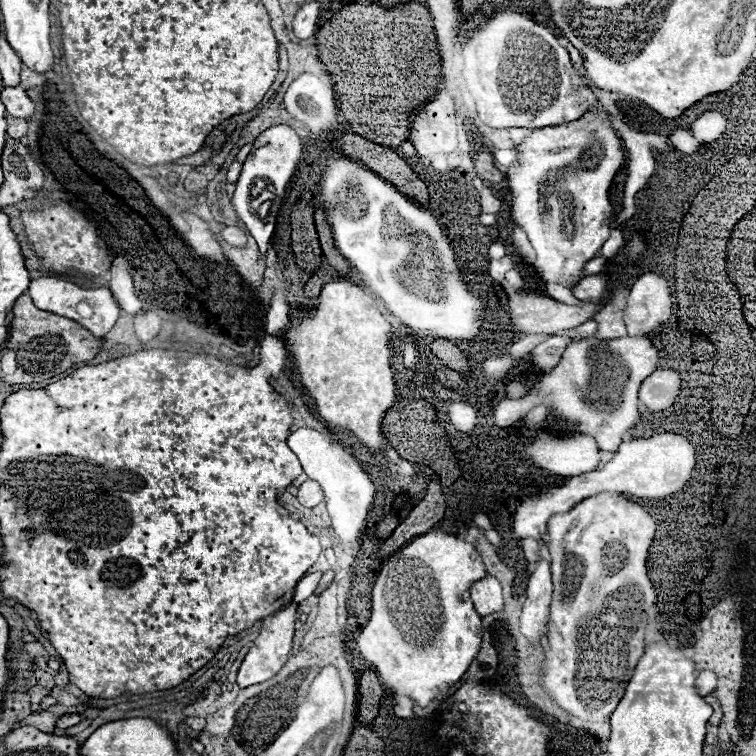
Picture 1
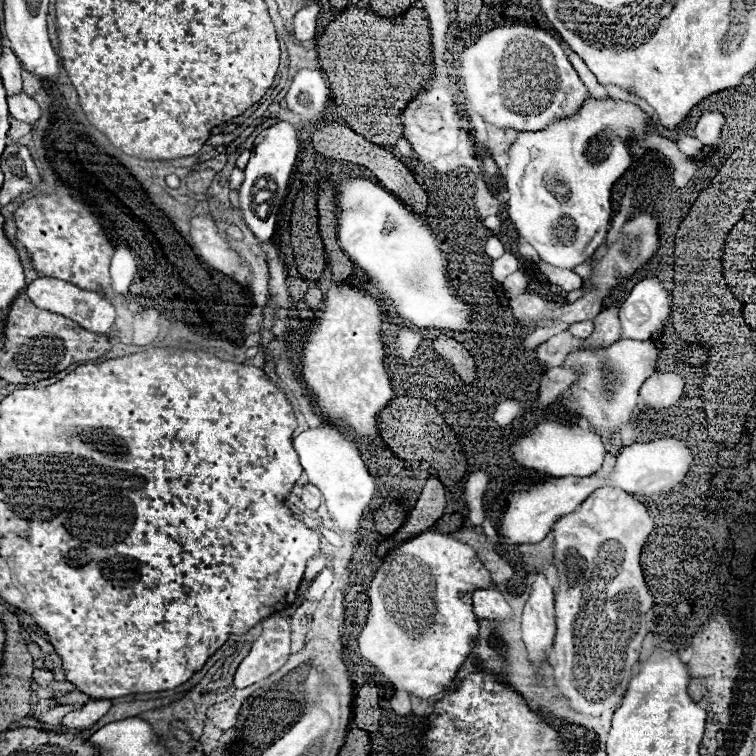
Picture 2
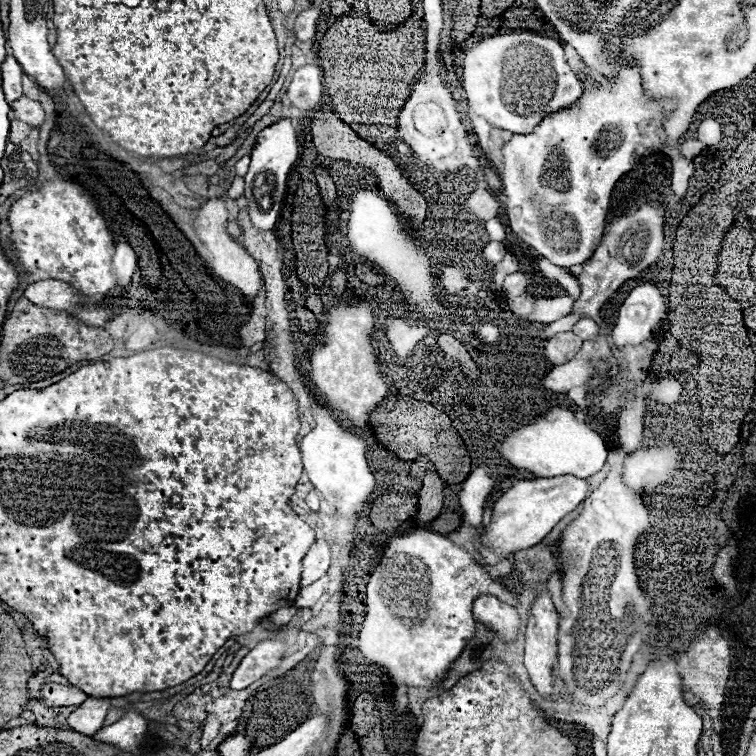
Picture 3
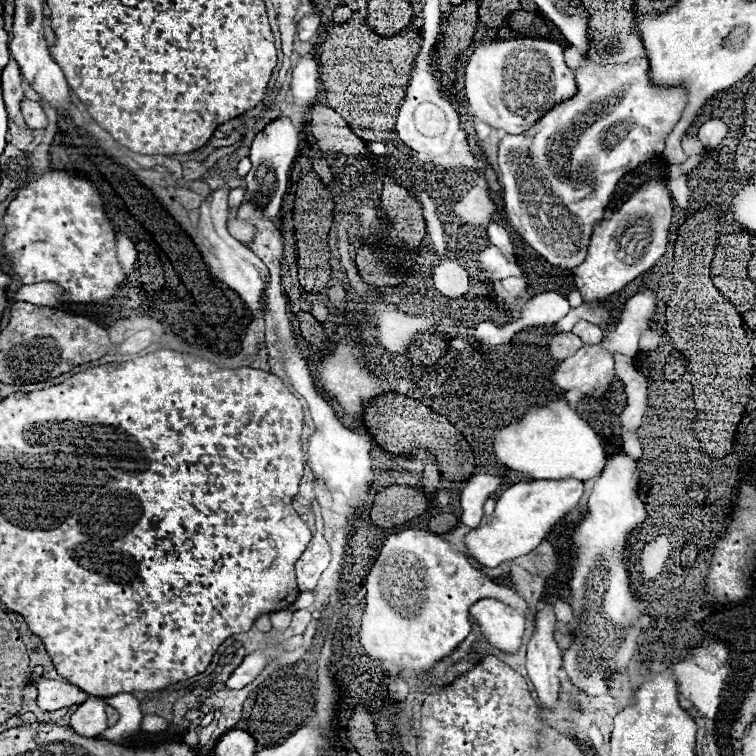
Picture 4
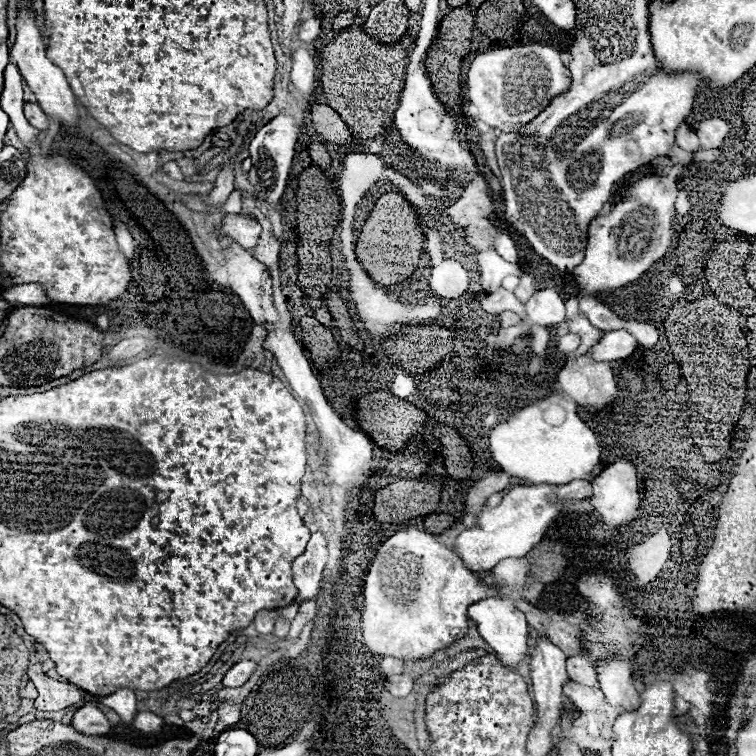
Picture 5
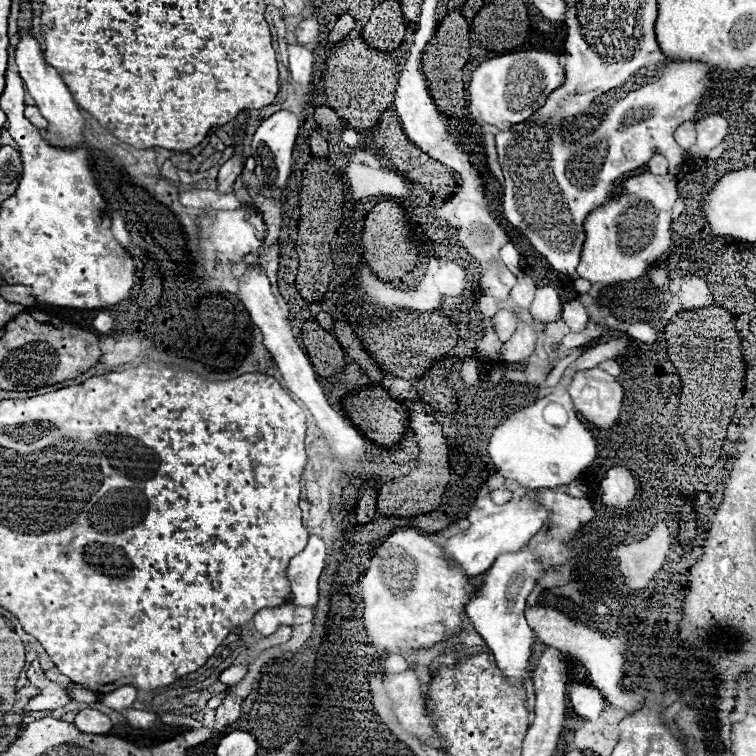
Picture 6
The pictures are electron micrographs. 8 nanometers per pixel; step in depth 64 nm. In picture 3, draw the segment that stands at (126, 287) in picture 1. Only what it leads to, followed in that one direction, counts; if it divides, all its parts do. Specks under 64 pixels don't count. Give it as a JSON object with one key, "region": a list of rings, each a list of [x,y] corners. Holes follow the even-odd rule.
{"region":[[[118,242],[116,244],[116,254],[112,258],[112,270],[118,280],[118,288],[124,288],[130,284],[132,274],[136,270],[136,254],[130,248],[128,242]]]}

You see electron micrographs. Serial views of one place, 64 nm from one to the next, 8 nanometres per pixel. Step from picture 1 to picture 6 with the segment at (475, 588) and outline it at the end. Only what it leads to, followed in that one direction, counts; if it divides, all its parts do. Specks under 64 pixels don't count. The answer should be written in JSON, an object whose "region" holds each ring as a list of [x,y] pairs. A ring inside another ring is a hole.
{"region":[[[566,486],[556,488],[556,490],[546,490],[540,494],[538,502],[546,510],[550,510],[548,522],[528,542],[524,550],[516,554],[504,554],[494,562],[494,566],[484,576],[480,594],[476,594],[470,606],[466,606],[466,614],[472,626],[488,644],[490,652],[494,654],[498,662],[498,668],[502,670],[502,674],[506,674],[514,682],[524,682],[530,656],[532,656],[530,652],[536,642],[534,632],[526,624],[526,618],[524,618],[526,596],[532,592],[532,588],[536,586],[536,580],[544,574],[548,566],[564,564],[572,558],[572,548],[568,546],[568,542],[576,538],[580,528],[594,518],[594,508],[588,498],[574,498],[574,496],[568,496],[564,490]]]}

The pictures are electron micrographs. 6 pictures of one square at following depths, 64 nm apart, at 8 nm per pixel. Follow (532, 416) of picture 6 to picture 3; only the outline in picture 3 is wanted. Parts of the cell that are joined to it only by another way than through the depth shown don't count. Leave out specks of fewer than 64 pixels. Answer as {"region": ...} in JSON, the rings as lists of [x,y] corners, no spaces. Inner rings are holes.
{"region":[[[644,282],[636,286],[618,310],[612,346],[640,344],[652,336],[652,330],[664,320],[666,302],[658,286]],[[560,406],[550,408],[544,416],[536,418],[528,426],[510,432],[502,442],[500,454],[516,468],[530,470],[538,478],[554,478],[566,474],[590,478],[592,474],[600,472],[606,462],[604,440],[592,428],[578,422],[570,410]]]}

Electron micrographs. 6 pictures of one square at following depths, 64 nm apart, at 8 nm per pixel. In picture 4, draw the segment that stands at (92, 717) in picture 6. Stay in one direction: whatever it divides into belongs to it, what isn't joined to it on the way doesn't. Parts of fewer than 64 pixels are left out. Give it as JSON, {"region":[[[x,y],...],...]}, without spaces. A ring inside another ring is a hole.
{"region":[[[90,696],[72,714],[70,728],[74,732],[82,734],[82,736],[98,736],[98,734],[102,734],[108,728],[106,726],[106,718],[104,718],[104,706],[106,706],[106,700],[104,698]]]}

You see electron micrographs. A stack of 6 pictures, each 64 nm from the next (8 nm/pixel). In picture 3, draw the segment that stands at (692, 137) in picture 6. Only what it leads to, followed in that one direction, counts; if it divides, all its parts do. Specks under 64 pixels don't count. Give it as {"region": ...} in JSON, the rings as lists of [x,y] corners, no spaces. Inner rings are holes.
{"region":[[[688,138],[688,140],[684,140],[684,142],[680,144],[680,152],[682,152],[686,158],[696,158],[702,150],[704,150],[704,144],[702,144],[700,140]]]}

